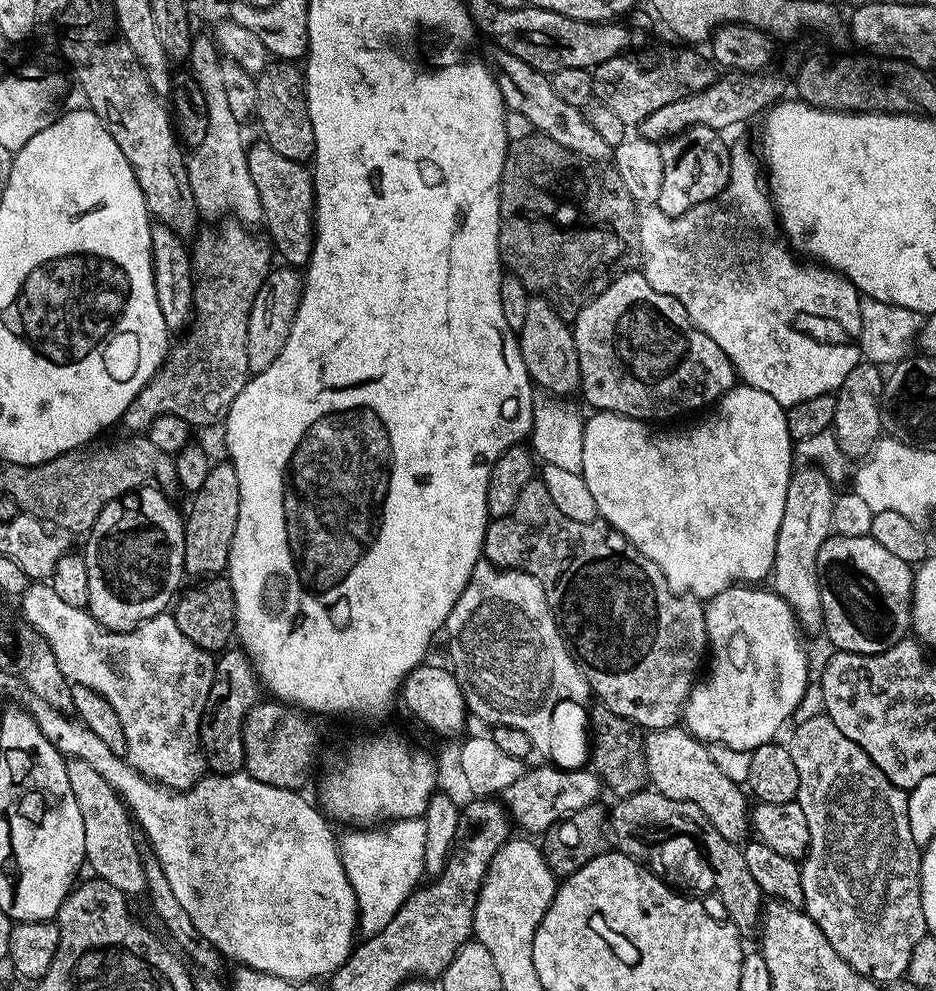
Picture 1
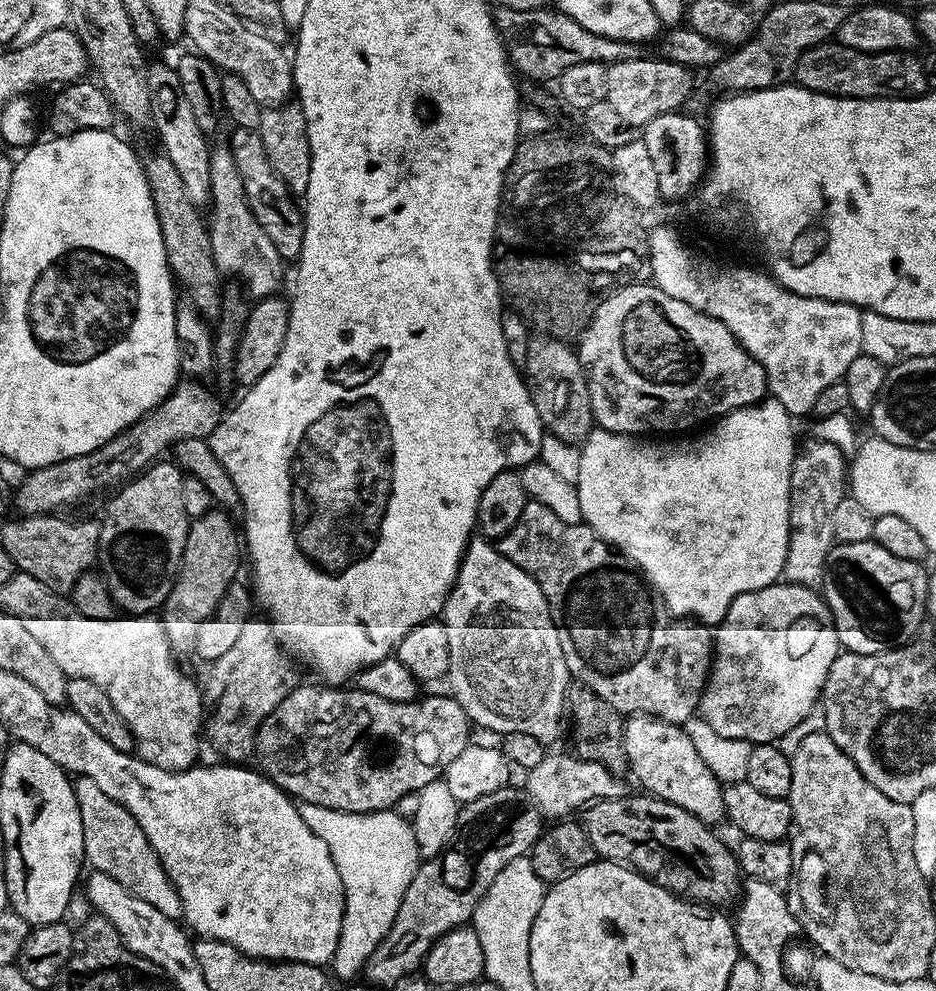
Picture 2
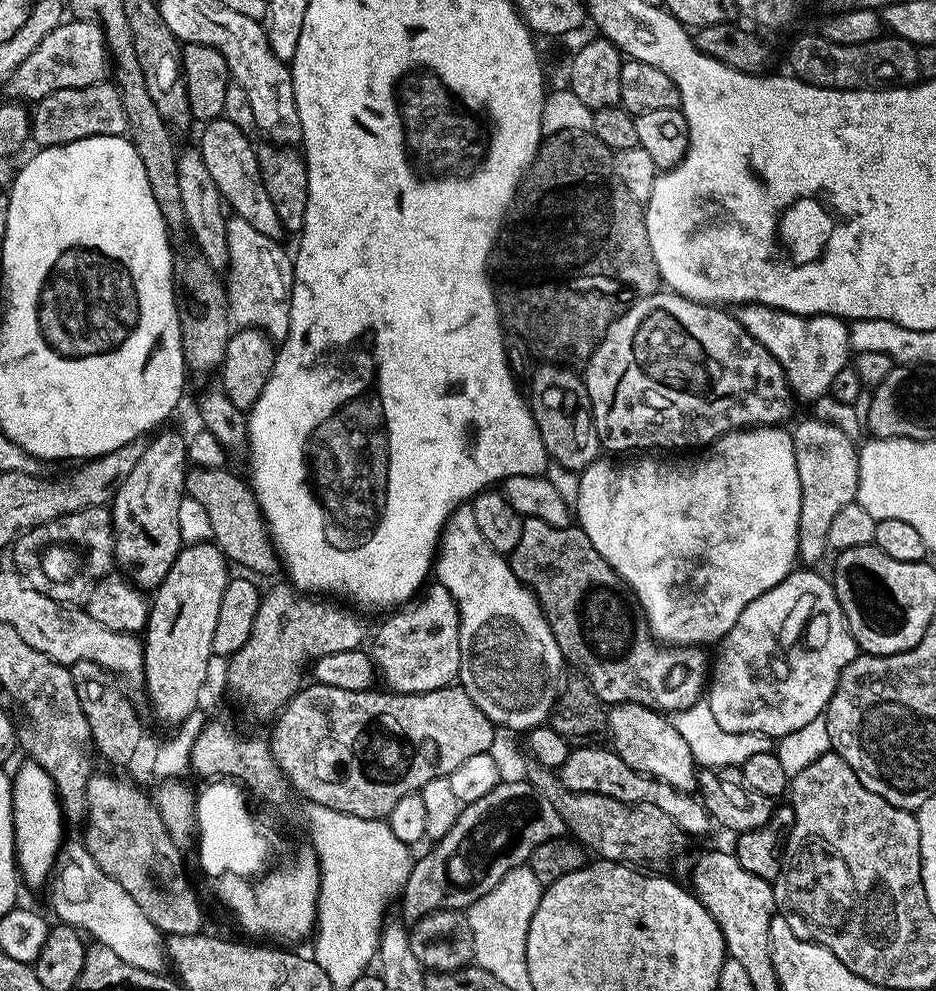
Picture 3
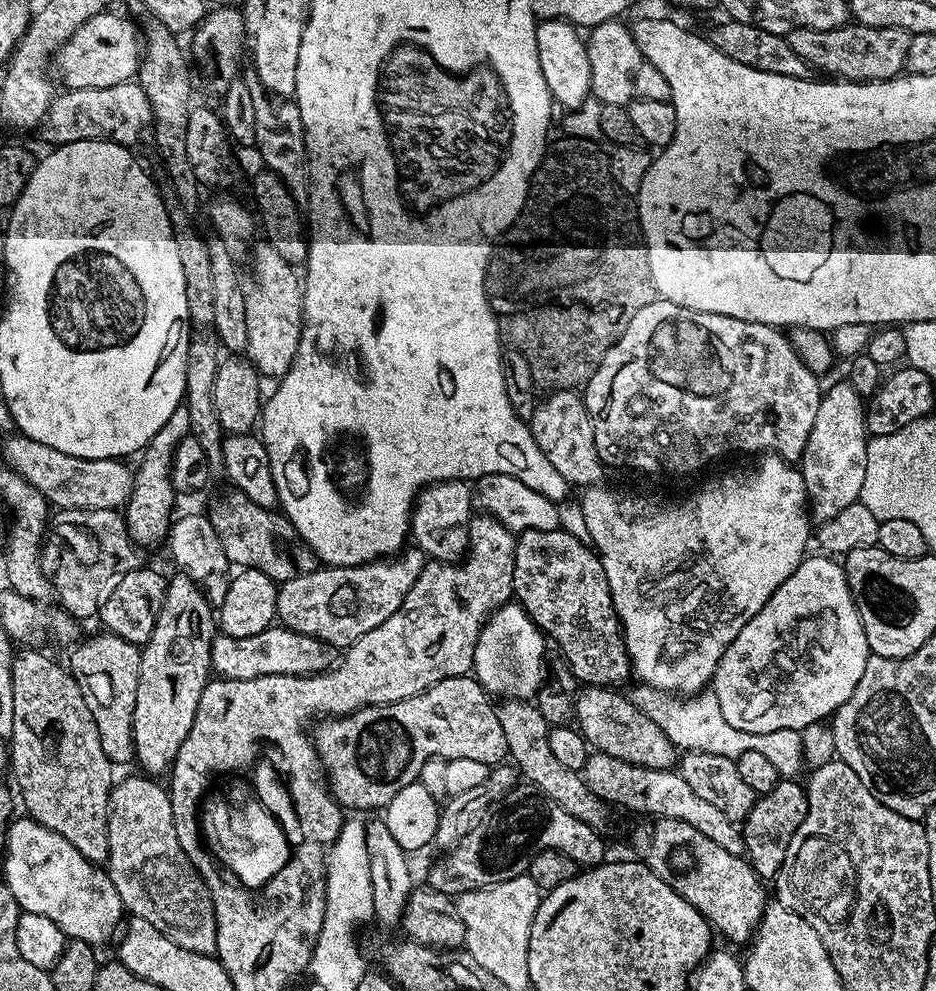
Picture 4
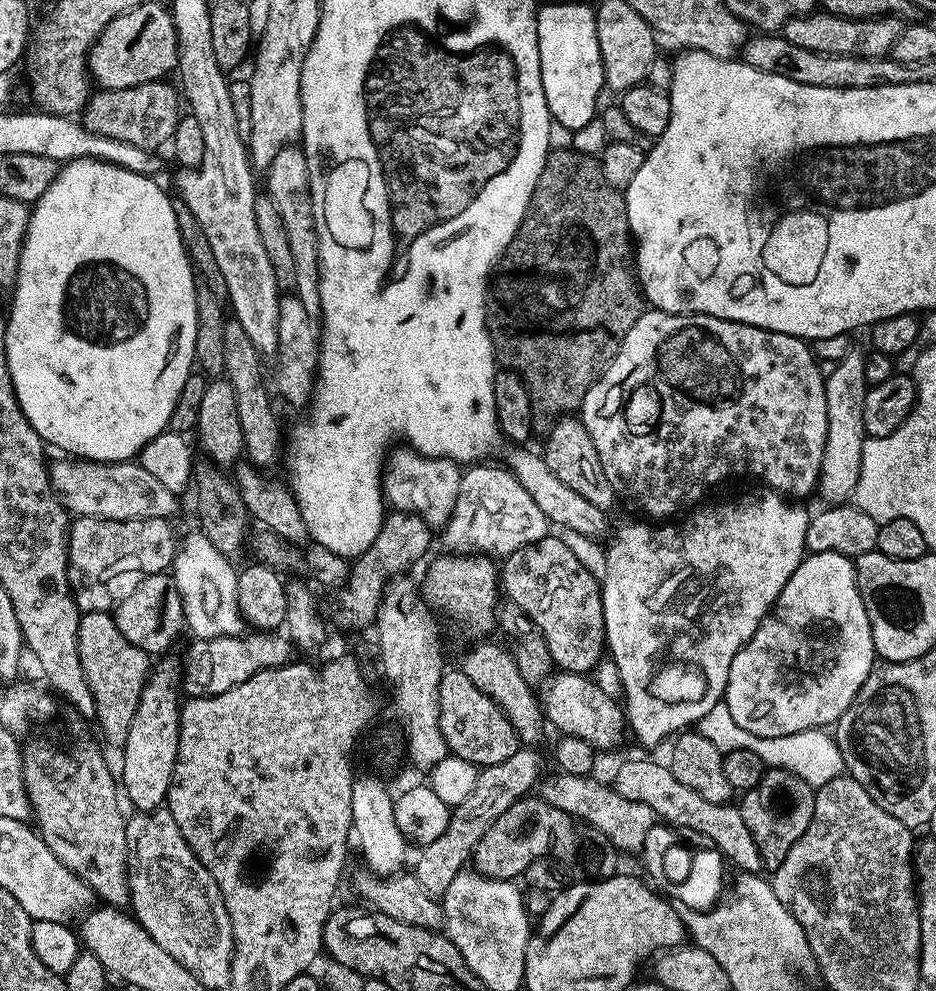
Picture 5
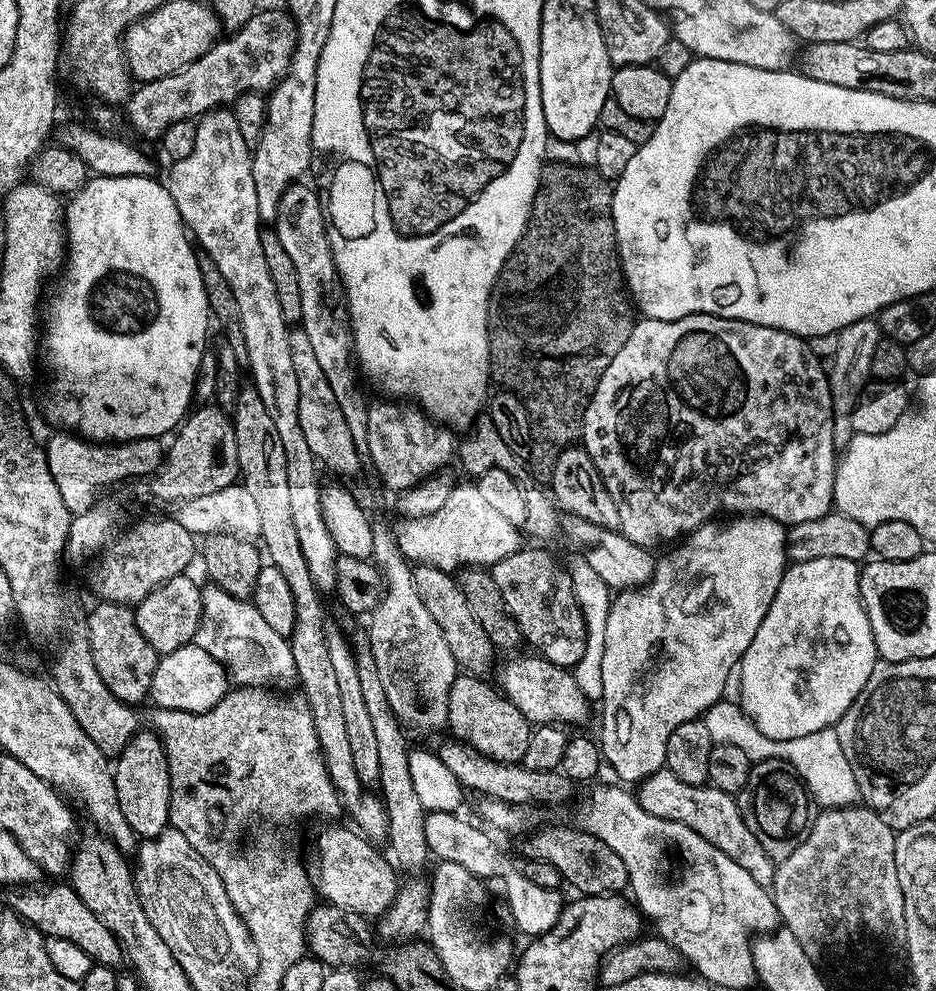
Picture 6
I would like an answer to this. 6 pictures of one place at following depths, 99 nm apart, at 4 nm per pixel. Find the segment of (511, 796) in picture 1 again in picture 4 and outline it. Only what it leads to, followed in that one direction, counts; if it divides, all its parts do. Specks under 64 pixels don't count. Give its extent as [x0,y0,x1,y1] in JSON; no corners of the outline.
[582,751,744,856]

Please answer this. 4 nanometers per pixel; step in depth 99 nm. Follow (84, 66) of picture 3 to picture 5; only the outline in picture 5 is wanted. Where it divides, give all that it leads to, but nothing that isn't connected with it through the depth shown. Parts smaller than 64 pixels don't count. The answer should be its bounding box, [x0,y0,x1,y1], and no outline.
[86,2,180,90]

